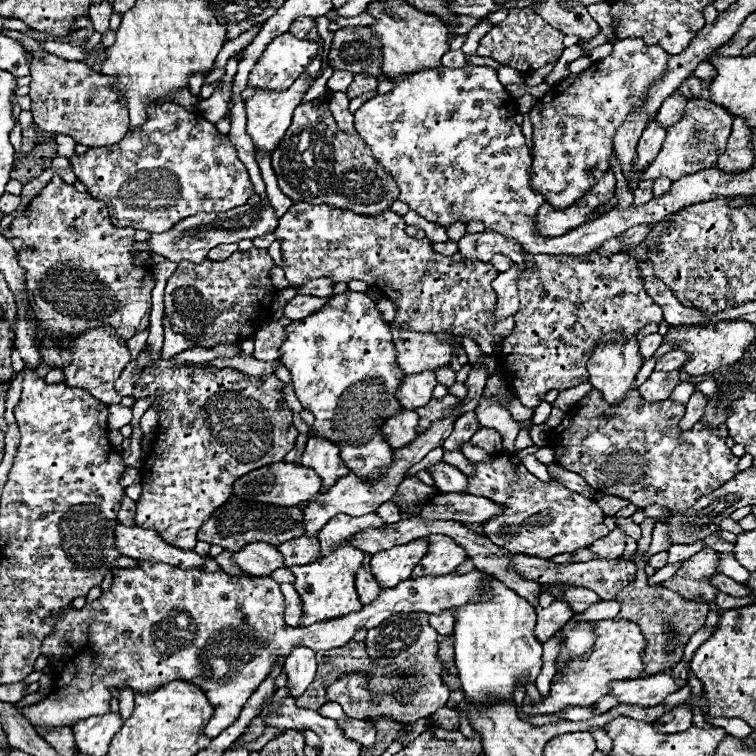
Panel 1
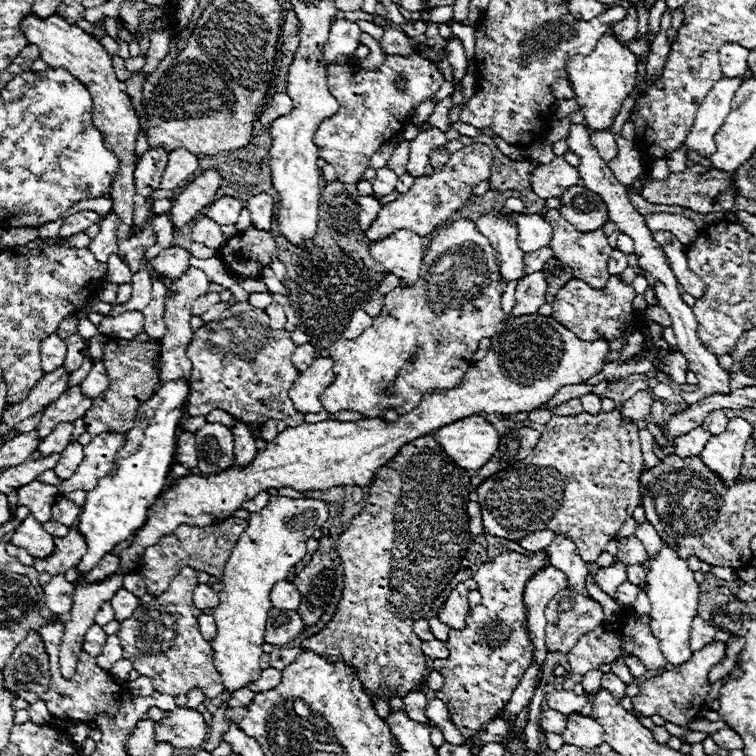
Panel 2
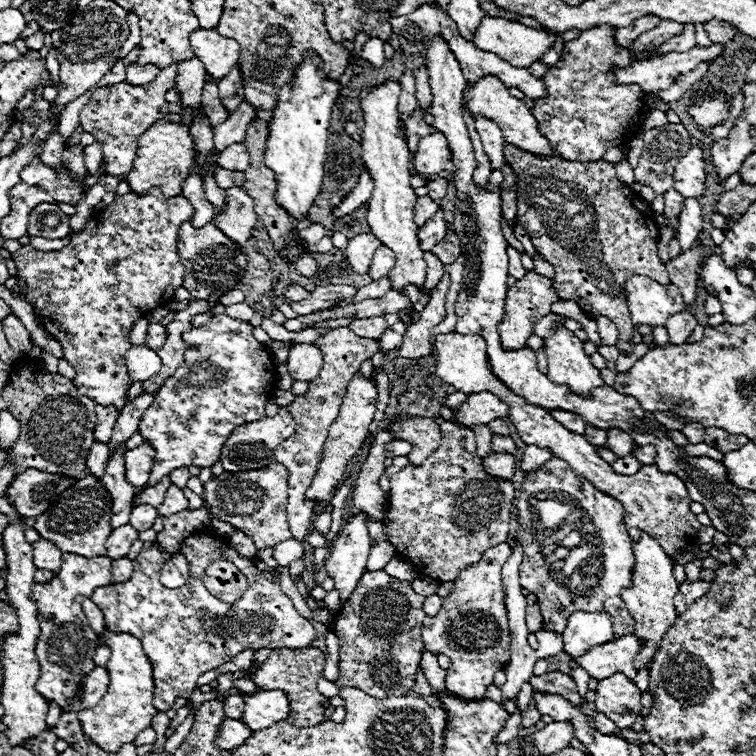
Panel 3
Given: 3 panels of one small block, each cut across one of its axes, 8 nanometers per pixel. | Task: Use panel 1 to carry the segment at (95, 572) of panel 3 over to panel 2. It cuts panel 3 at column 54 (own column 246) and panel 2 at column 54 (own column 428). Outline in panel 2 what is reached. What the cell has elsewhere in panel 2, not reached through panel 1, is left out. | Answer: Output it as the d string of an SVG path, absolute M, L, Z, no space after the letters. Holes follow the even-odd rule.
M60 574L54 576L48 584L42 586L44 590L44 606L52 612L52 614L66 614L72 608L72 592L74 586Z

